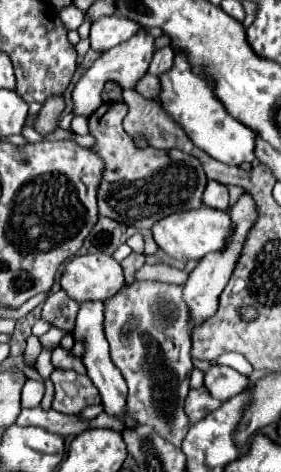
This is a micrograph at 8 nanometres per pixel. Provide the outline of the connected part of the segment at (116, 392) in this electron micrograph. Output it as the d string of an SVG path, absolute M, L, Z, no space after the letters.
M81 302L79 314L77 314L77 324L73 330L73 336L85 342L85 356L83 356L83 364L87 368L87 376L93 380L93 384L97 386L101 398L103 398L103 412L109 416L115 416L123 422L123 428L135 428L137 420L133 416L129 416L127 408L125 408L125 400L127 400L127 384L121 376L121 372L115 368L115 364L109 358L109 344L105 340L103 334L103 302Z

